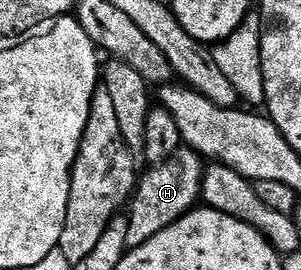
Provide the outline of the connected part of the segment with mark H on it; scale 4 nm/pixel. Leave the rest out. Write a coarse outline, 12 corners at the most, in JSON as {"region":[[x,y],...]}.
{"region":[[189,147],[141,174],[128,246],[199,204],[204,161]]}

